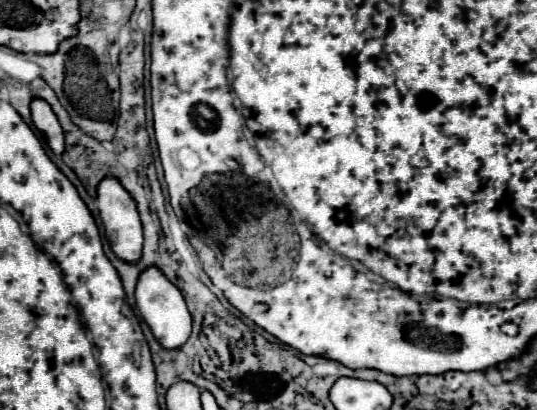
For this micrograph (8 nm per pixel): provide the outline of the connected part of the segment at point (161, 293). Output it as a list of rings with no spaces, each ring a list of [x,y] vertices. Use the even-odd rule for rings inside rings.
[[[147,267],[135,287],[135,301],[137,309],[143,315],[145,323],[151,327],[155,339],[165,347],[165,349],[179,349],[191,335],[191,313],[187,311],[187,303],[181,295],[181,291],[157,269],[157,267]]]

